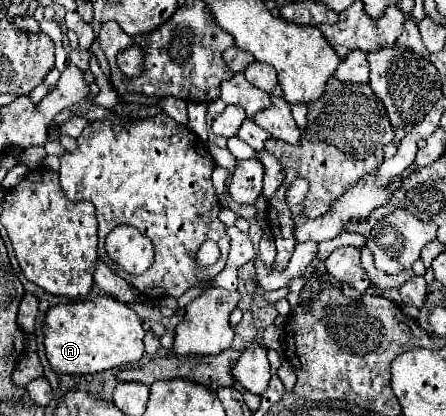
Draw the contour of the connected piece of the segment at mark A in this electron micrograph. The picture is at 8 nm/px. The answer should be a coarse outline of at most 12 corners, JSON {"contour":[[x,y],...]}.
{"contour":[[107,294],[57,304],[43,324],[57,374],[139,362],[145,330]]}

